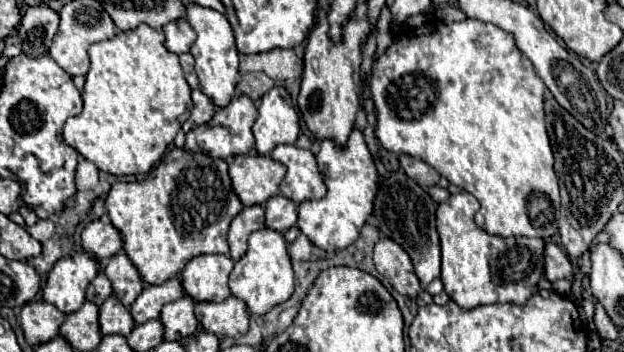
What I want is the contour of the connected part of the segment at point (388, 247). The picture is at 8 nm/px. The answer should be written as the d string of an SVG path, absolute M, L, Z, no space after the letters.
M380 238L374 246L376 270L390 280L394 290L404 296L416 298L422 292L420 280L414 274L414 266L406 250L390 238Z

